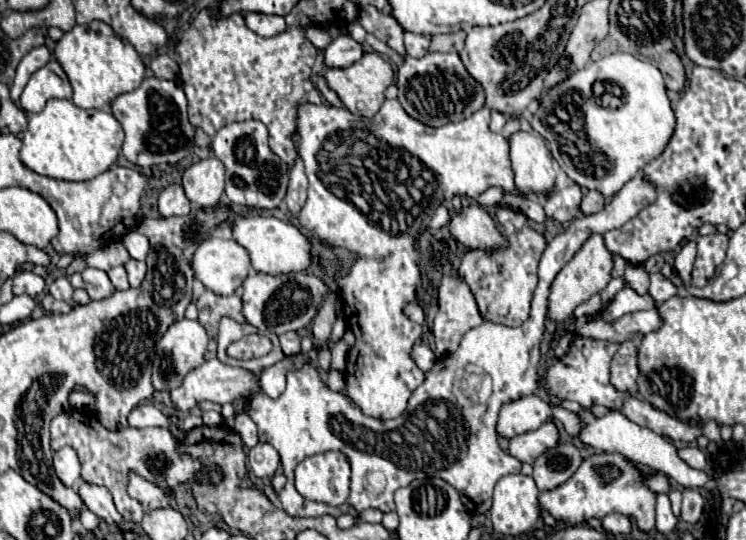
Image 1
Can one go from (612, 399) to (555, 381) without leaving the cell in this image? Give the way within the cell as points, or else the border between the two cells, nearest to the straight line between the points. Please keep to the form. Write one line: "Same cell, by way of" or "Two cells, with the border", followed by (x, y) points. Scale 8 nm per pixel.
Same cell, by way of (571, 386)

